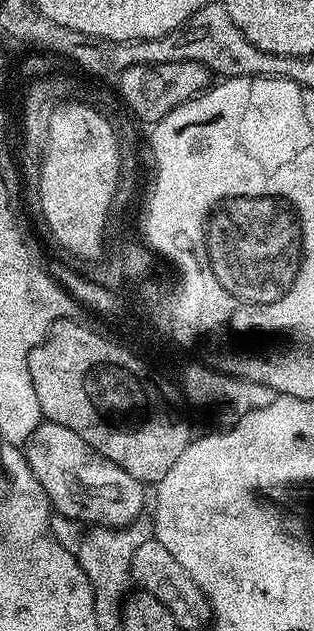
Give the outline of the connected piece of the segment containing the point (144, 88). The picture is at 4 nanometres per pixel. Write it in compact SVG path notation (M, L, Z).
M169 62L160 65L134 65L117 77L117 95L135 121L143 120L153 126L162 120L176 106L201 96L212 84L212 72L200 62Z

